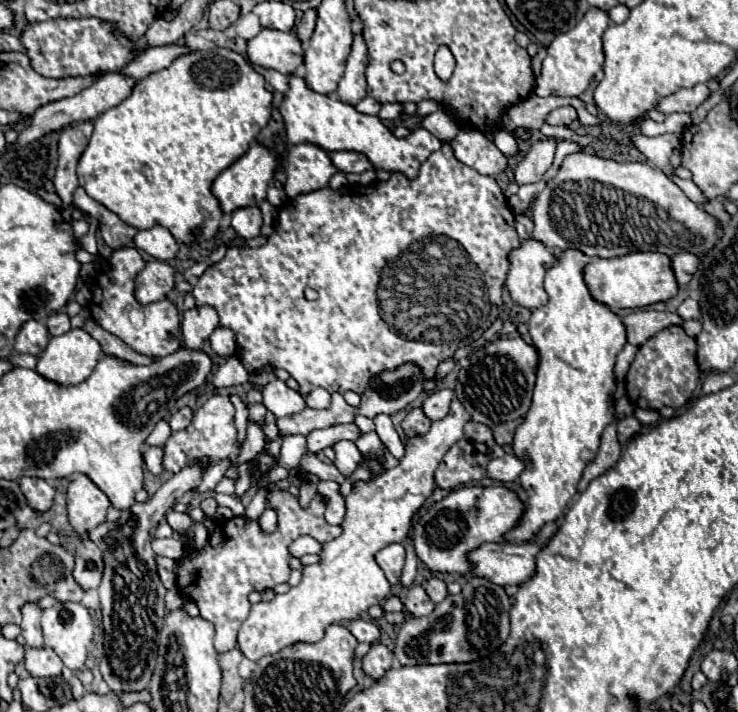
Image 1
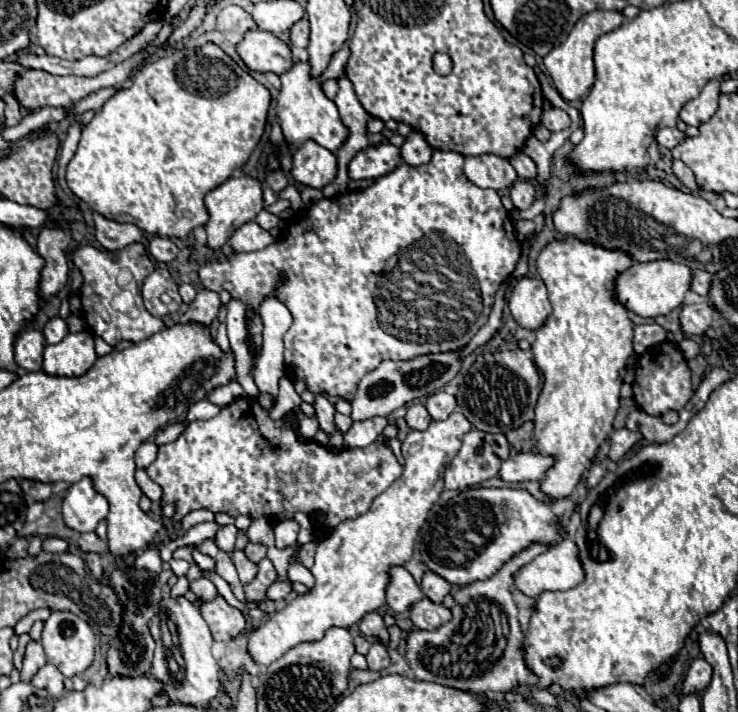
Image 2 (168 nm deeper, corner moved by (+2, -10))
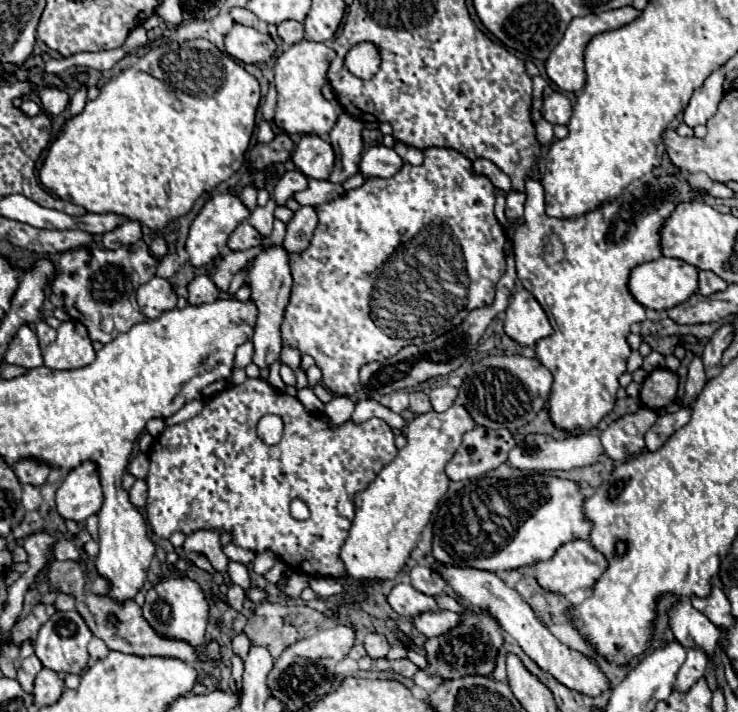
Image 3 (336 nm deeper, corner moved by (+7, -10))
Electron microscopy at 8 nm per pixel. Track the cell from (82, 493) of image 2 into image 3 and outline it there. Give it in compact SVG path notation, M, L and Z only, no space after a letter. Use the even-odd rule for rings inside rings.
M92 460L72 468L56 490L56 506L62 518L82 522L102 508L104 496L98 476L98 466Z

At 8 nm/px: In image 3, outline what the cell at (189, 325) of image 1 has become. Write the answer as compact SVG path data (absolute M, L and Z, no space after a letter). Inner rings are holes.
M208 274L196 276L190 284L188 284L188 302L192 304L206 304L206 302L214 302L220 294L220 290L216 288L216 284L212 282L212 278Z

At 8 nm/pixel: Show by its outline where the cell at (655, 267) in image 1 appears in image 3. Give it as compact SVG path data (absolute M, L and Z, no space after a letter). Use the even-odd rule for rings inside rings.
M658 258L636 266L630 274L630 292L646 308L668 310L686 302L698 290L698 268L678 258Z

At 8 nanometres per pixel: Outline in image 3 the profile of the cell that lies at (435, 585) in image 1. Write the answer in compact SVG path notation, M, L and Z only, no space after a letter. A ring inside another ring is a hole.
M416 564L410 570L410 582L416 590L420 590L422 594L428 594L428 596L436 596L436 594L444 592L444 588L446 588L446 582L444 582L444 578L440 578L440 574L436 574L432 568L420 566L420 564Z

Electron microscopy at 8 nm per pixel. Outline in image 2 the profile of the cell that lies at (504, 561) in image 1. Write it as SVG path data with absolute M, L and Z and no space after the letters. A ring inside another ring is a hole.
M567 536L557 546L539 554L533 562L525 564L513 576L515 588L525 596L535 598L543 590L569 590L583 582L577 546Z

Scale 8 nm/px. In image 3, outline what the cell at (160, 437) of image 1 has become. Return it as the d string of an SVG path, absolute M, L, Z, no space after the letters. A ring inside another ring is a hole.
M146 454L134 456L132 462L130 462L130 466L128 466L128 472L134 478L146 478L146 474L148 474L148 456Z

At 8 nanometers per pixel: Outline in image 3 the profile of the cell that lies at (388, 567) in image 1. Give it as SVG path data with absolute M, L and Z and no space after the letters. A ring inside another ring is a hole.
M396 584L388 594L388 602L400 616L408 616L408 618L438 610L436 598L418 592L410 584Z

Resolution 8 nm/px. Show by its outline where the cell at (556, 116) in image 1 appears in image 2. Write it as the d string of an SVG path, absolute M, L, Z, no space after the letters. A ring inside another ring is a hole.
M553 108L553 110L545 110L541 116L541 124L549 130L549 132L559 132L571 126L571 118L567 112Z

